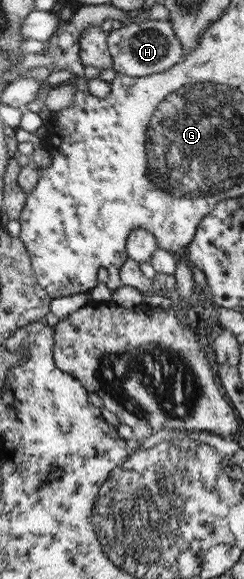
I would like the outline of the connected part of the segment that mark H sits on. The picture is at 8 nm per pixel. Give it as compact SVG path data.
M167 19L149 20L141 23L123 24L118 29L111 29L106 37L107 49L115 73L140 77L168 70L181 61L182 50L174 36Z

